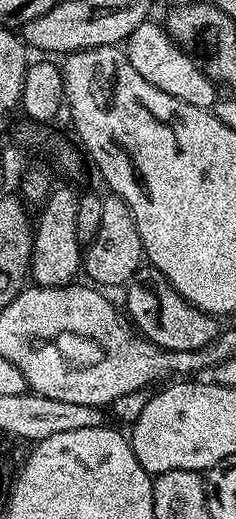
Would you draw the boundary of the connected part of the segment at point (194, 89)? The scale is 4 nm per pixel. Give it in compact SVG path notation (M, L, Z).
M145 20L142 26L138 26L138 30L134 30L134 34L128 36L126 51L130 66L134 66L134 70L138 70L138 74L150 82L150 86L158 86L158 90L174 94L174 98L182 98L182 102L190 102L190 106L211 109L218 99L217 85L199 63L196 65L184 53L187 51L172 39L165 25L160 22L155 24L154 20Z

